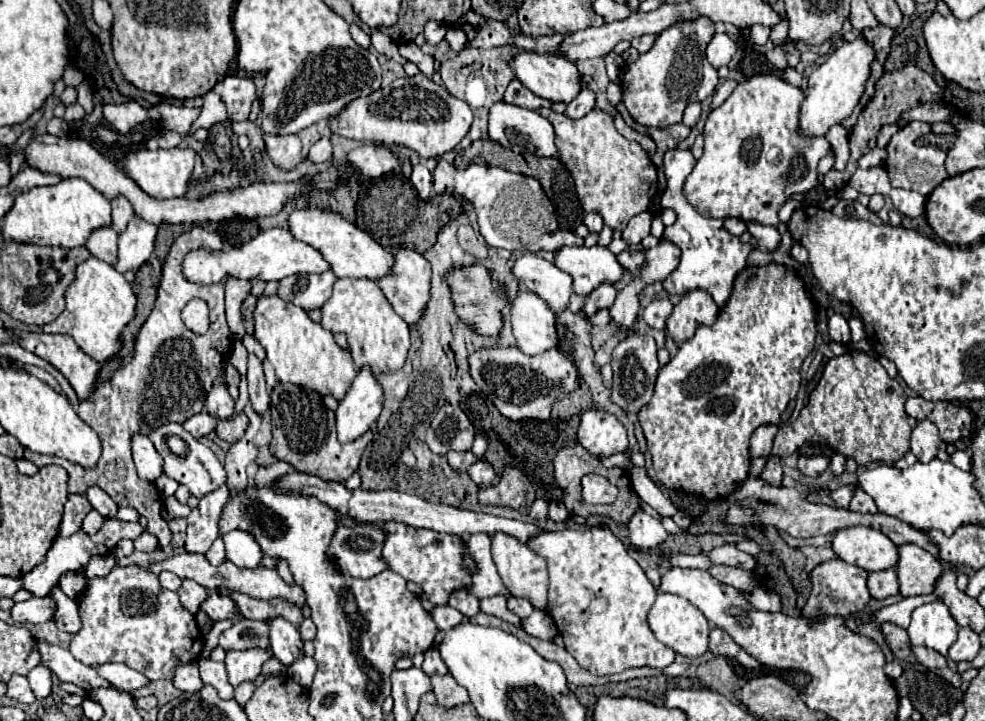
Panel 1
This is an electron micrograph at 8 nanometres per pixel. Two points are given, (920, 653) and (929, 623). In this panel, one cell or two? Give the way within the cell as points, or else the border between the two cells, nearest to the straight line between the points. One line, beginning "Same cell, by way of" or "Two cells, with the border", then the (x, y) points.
Two cells, with the border (912, 646), (923, 646), (927, 647), (927, 649), (934, 649), (935, 651), (938, 651), (947, 659), (948, 667)

